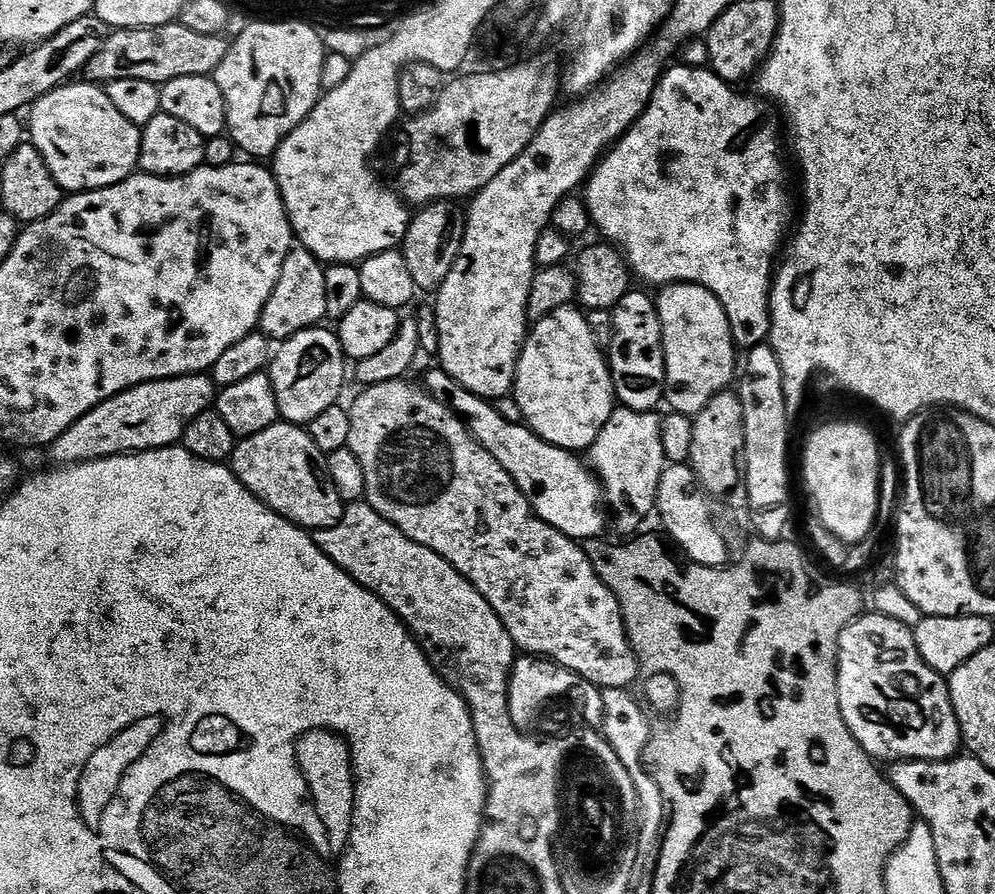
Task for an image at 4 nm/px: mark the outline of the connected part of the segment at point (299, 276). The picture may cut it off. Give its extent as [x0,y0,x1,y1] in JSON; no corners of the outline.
[259,246,326,342]

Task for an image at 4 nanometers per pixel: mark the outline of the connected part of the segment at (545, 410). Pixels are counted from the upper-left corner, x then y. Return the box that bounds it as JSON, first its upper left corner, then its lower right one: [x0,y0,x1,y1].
[514,306,618,454]

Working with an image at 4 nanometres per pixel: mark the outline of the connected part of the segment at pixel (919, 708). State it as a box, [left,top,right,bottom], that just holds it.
[836,614,962,761]

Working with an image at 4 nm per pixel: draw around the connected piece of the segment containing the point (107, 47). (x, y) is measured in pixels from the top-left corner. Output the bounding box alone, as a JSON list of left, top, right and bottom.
[86,22,230,86]

